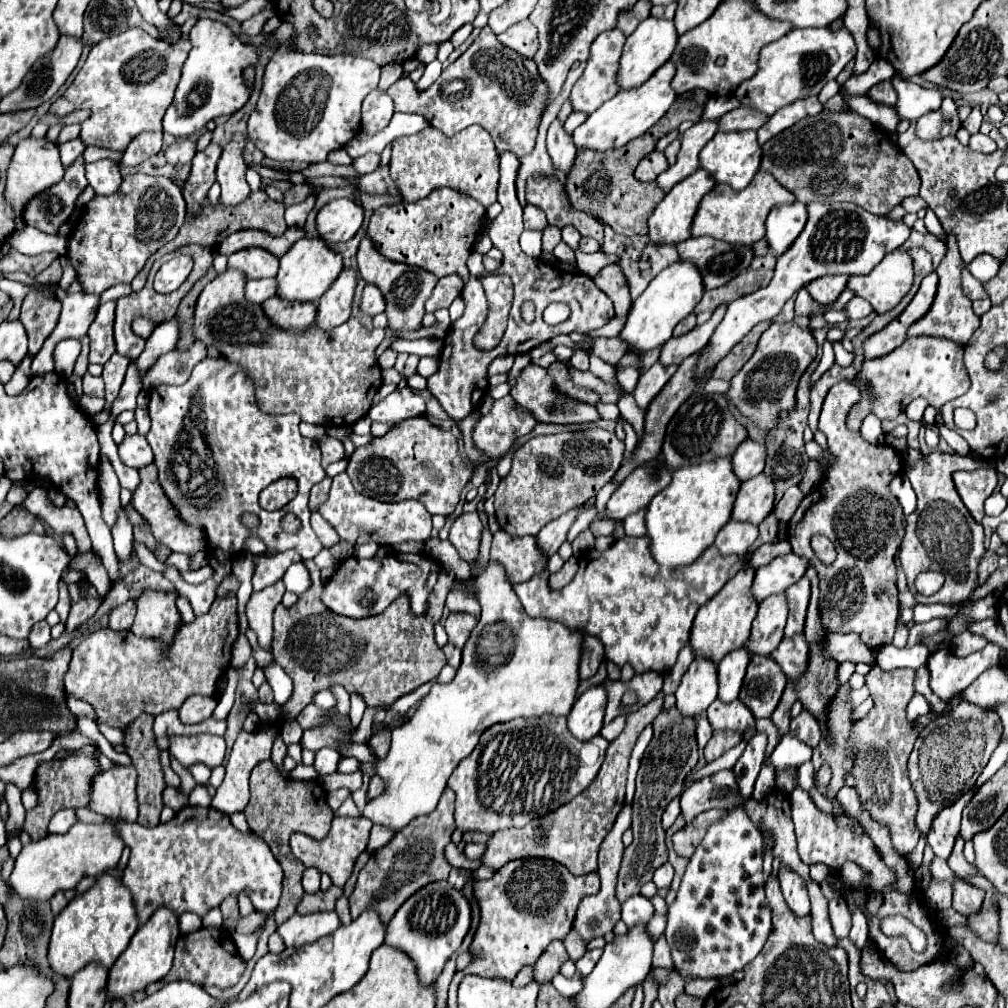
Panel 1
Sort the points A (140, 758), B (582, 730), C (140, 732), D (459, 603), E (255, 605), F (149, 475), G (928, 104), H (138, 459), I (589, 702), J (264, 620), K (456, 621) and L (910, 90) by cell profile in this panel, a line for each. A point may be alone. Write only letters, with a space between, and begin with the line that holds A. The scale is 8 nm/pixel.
A C
B I
D
E J
F
G L
H
K

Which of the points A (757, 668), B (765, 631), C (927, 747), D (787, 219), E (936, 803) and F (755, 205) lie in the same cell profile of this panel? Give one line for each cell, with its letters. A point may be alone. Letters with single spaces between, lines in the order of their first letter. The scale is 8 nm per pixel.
A
B
C E
D
F

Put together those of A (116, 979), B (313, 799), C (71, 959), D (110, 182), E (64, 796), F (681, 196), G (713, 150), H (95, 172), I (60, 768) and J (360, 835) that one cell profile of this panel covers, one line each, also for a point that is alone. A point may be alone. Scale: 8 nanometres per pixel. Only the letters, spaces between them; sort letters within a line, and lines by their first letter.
A
B
C
D H
E I
F
G
J

